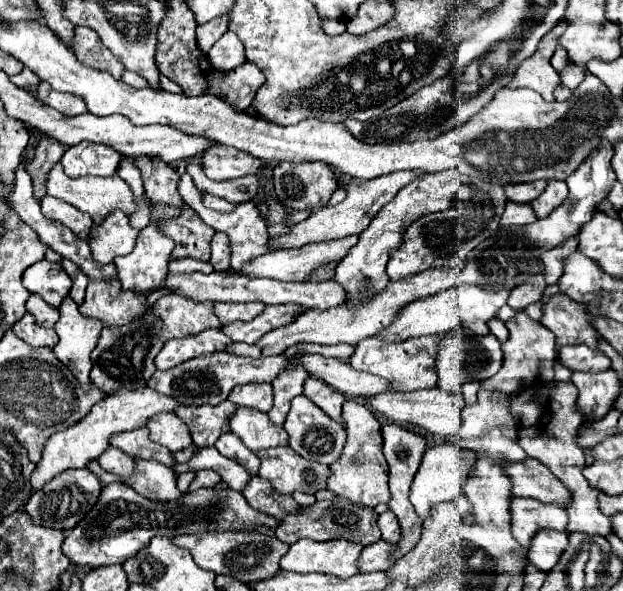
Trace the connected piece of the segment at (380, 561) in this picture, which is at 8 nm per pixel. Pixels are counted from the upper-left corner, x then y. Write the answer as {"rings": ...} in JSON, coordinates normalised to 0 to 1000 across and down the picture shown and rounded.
{"rings":[[[602,917],[596,924],[583,927],[583,937],[576,944],[576,964],[579,968],[621,968],[634,948],[628,948],[631,934],[634,934],[634,920],[628,917]]]}

